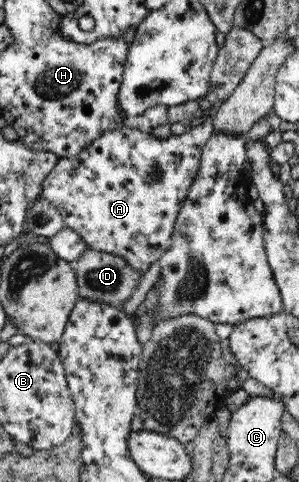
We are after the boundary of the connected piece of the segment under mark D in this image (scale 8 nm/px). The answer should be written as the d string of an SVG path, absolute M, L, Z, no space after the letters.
M88 247L83 256L74 263L78 291L81 298L122 306L134 293L142 279L141 271L131 267L127 259L115 253L103 252Z

